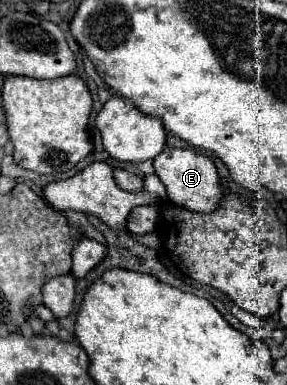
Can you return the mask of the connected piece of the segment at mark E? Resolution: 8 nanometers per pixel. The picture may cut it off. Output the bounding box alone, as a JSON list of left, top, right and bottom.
[155,148,221,212]

